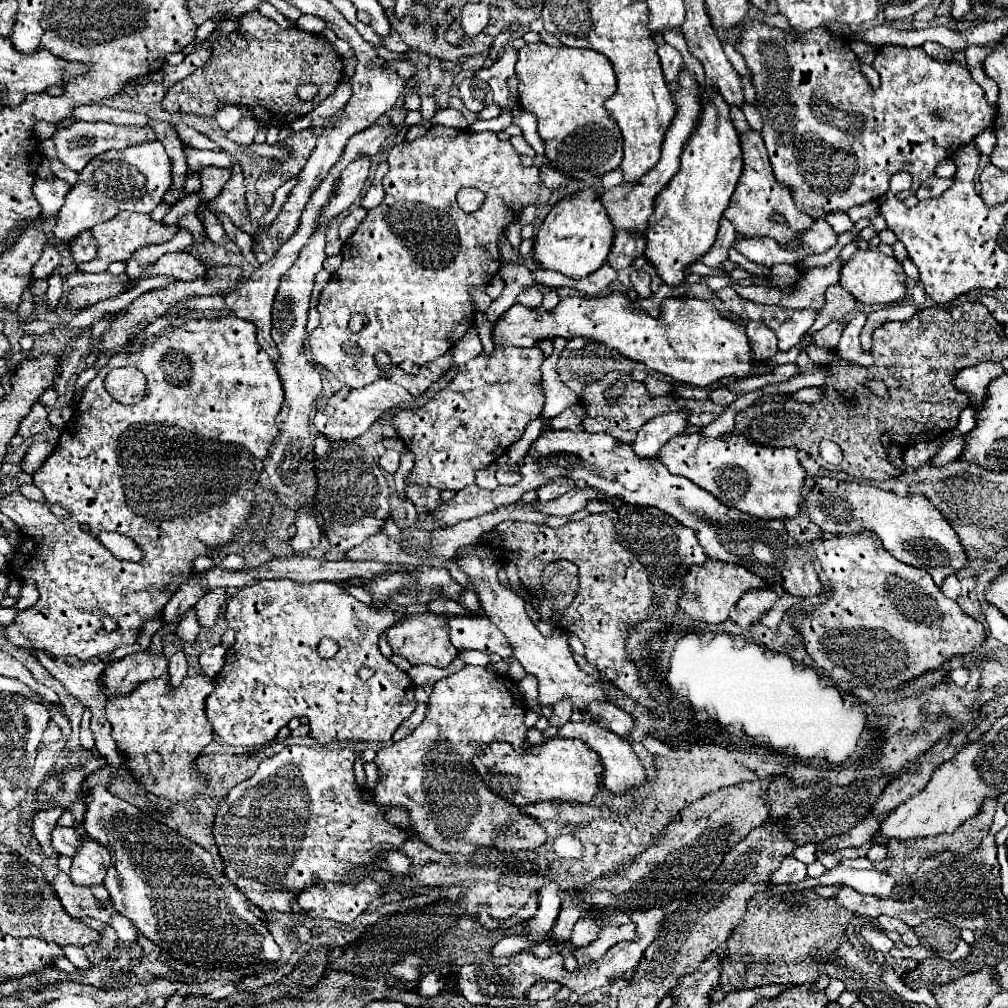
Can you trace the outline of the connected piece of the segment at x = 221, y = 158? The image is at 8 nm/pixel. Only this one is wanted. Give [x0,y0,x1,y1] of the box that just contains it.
[183,146,231,174]

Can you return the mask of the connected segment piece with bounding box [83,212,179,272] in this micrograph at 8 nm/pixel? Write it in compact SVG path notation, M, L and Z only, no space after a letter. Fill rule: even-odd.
M121 212L115 218L97 224L93 228L93 238L97 240L97 256L93 262L83 264L83 272L105 272L107 266L111 262L117 260L129 260L129 256L147 244L161 244L161 242L169 242L175 234L177 234L179 226L169 226L163 222L155 222L151 218L151 214L137 214L137 212Z

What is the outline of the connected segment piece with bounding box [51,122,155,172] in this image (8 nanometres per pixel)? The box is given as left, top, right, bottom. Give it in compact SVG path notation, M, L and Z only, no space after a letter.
M73 122L71 126L57 130L51 136L51 140L55 142L57 158L73 172L81 172L87 166L87 162L93 160L97 154L107 152L111 148L121 150L125 146L155 140L155 132L151 126L117 126L117 124L109 124L109 122Z

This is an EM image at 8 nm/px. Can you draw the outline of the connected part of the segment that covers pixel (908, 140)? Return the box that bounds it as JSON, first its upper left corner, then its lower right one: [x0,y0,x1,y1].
[735,20,997,218]

